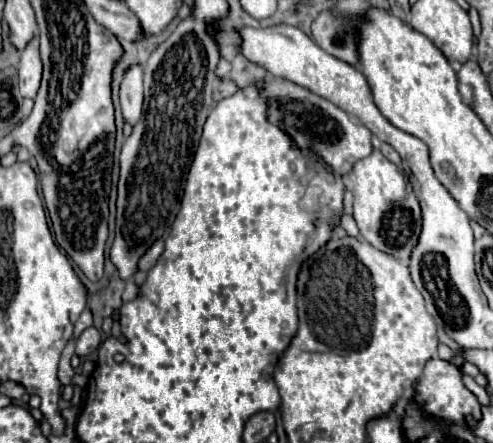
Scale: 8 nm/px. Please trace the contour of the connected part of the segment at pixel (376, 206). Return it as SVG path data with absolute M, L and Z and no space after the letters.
M377 148L365 160L359 160L349 174L353 186L353 216L361 230L361 236L373 244L377 250L401 260L409 262L413 248L421 236L421 208L419 200L413 194L411 182L407 174L391 164Z

